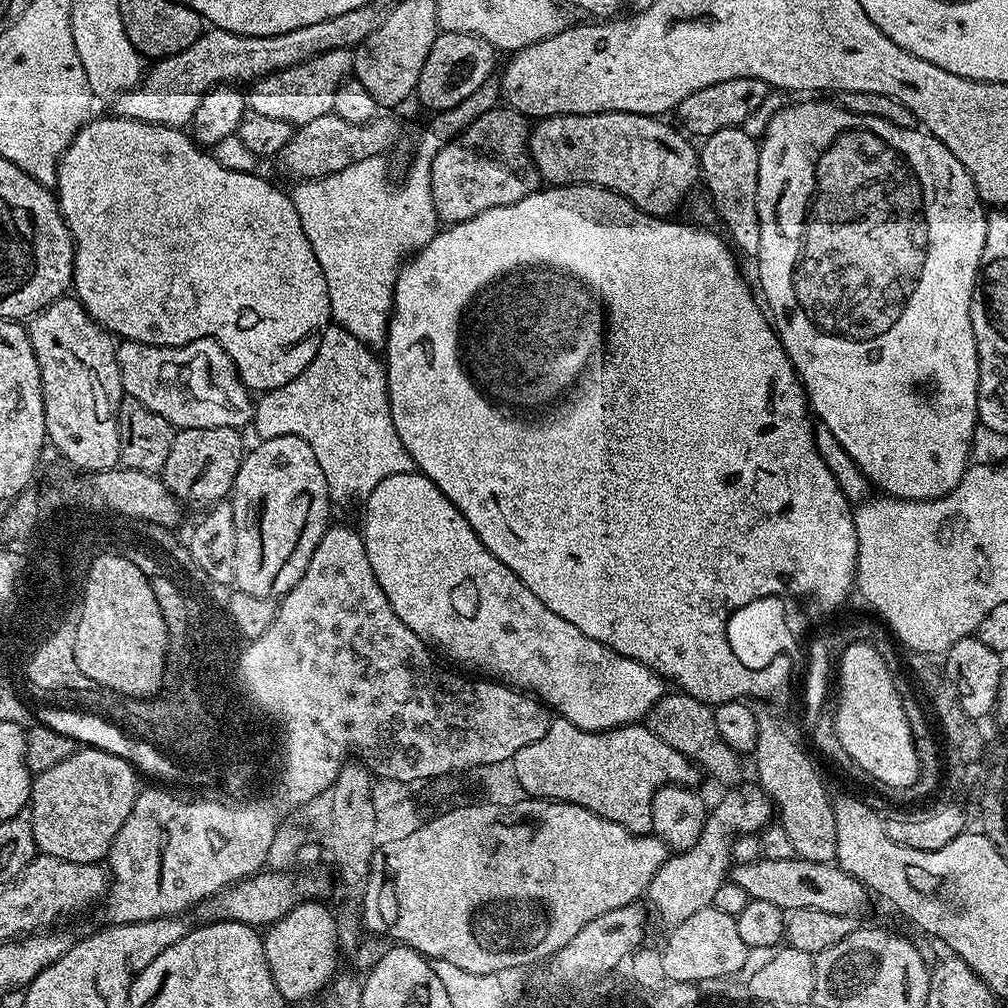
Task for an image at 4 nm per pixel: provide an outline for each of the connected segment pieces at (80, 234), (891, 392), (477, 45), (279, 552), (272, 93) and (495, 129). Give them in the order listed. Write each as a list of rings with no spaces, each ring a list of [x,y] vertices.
[[[107,115],[101,120],[89,119],[84,127],[76,131],[76,137],[64,151],[64,157],[60,159],[56,171],[54,195],[64,225],[72,235],[74,251],[70,288],[75,299],[80,301],[84,311],[103,331],[121,341],[133,340],[159,348],[177,348],[195,340],[217,340],[222,350],[236,364],[236,373],[239,374],[241,382],[253,393],[272,392],[275,388],[286,386],[286,382],[298,378],[298,374],[302,374],[306,366],[310,366],[320,345],[320,335],[332,320],[332,311],[330,296],[326,290],[326,278],[302,230],[298,210],[294,210],[291,195],[275,188],[255,171],[236,173],[234,170],[224,169],[203,147],[194,143],[187,131],[161,124],[147,124],[141,120],[128,120],[125,116]]]
[[[800,98],[797,104],[792,104],[789,108],[784,108],[781,112],[776,112],[768,120],[768,125],[764,128],[764,140],[759,141],[760,157],[758,158],[758,226],[760,227],[760,237],[758,238],[758,254],[754,257],[756,264],[756,276],[760,279],[759,295],[764,295],[763,303],[770,313],[771,323],[776,329],[776,335],[780,337],[782,346],[790,358],[792,367],[796,369],[796,374],[804,385],[804,395],[808,397],[811,411],[819,423],[825,424],[838,438],[842,450],[850,454],[850,458],[864,472],[869,485],[881,488],[881,493],[897,500],[936,500],[944,496],[963,478],[965,470],[970,467],[970,457],[972,454],[972,435],[978,423],[978,346],[974,338],[972,329],[972,291],[976,289],[976,278],[980,274],[980,259],[982,258],[982,246],[986,242],[986,226],[988,218],[985,205],[976,192],[976,187],[969,174],[946,150],[942,142],[935,140],[931,134],[921,130],[919,127],[900,128],[896,124],[886,122],[882,118],[873,116],[863,116],[854,114],[850,109],[841,106],[839,103],[827,104],[824,98]]]
[[[445,32],[437,35],[434,46],[430,46],[430,54],[426,54],[426,62],[422,65],[422,74],[418,74],[418,82],[414,93],[424,108],[432,108],[433,113],[445,112],[462,98],[470,98],[474,90],[484,87],[484,83],[493,75],[492,67],[496,64],[497,49],[480,36],[469,32]]]
[[[279,436],[260,440],[257,445],[257,448],[249,447],[245,451],[230,493],[234,526],[232,579],[239,591],[251,596],[280,598],[300,581],[324,529],[329,527],[328,483],[322,474],[322,468],[318,466],[318,458],[314,458],[314,452],[302,438]]]
[[[351,48],[326,50],[326,54],[318,54],[298,66],[264,76],[247,89],[247,107],[265,118],[282,118],[282,122],[293,126],[314,122],[314,118],[333,112],[337,92],[353,75],[353,55]]]
[[[497,106],[486,114],[482,114],[470,127],[459,136],[452,137],[448,143],[438,150],[430,169],[432,183],[432,201],[436,207],[436,215],[441,221],[461,224],[464,220],[474,218],[491,208],[510,206],[541,187],[540,171],[534,166],[532,156],[528,152],[530,124],[515,108]]]

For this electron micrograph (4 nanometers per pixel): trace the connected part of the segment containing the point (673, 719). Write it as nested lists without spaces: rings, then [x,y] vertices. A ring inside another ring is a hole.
[[[672,690],[666,692],[651,707],[644,724],[656,737],[662,738],[668,746],[673,746],[674,750],[692,761],[705,777],[713,776],[723,786],[732,786],[741,779],[741,757],[734,750],[730,750],[726,742],[722,742],[722,734],[718,734],[718,726],[714,726],[712,709],[713,705],[706,704],[703,700],[687,696],[679,690]]]

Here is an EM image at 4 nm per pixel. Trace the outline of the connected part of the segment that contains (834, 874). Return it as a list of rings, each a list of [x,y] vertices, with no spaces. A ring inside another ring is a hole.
[[[759,858],[745,864],[733,863],[730,880],[731,883],[742,886],[742,890],[746,890],[749,900],[770,902],[770,906],[778,906],[788,912],[805,908],[826,910],[826,914],[852,916],[863,906],[866,895],[864,884],[858,882],[858,878],[854,878],[849,872],[843,872],[839,866],[799,858]]]

